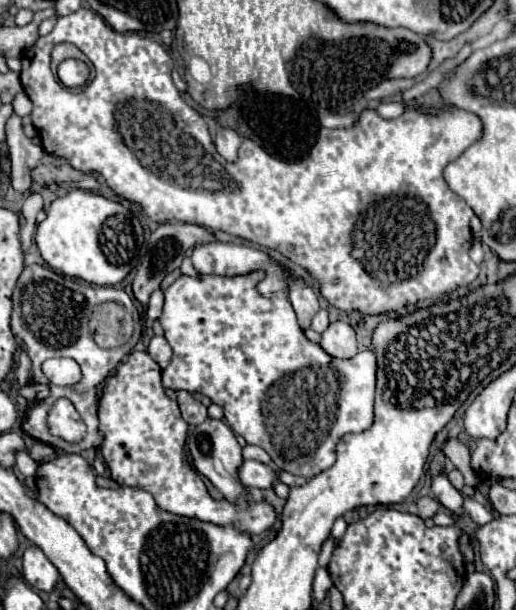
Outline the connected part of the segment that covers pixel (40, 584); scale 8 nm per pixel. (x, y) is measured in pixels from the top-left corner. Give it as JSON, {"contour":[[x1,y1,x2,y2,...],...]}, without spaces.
{"contour":[[34,544,24,550,22,574,34,590,44,590,44,592,52,592,52,588,56,586,56,582,60,578,60,572,56,570,56,566]]}

